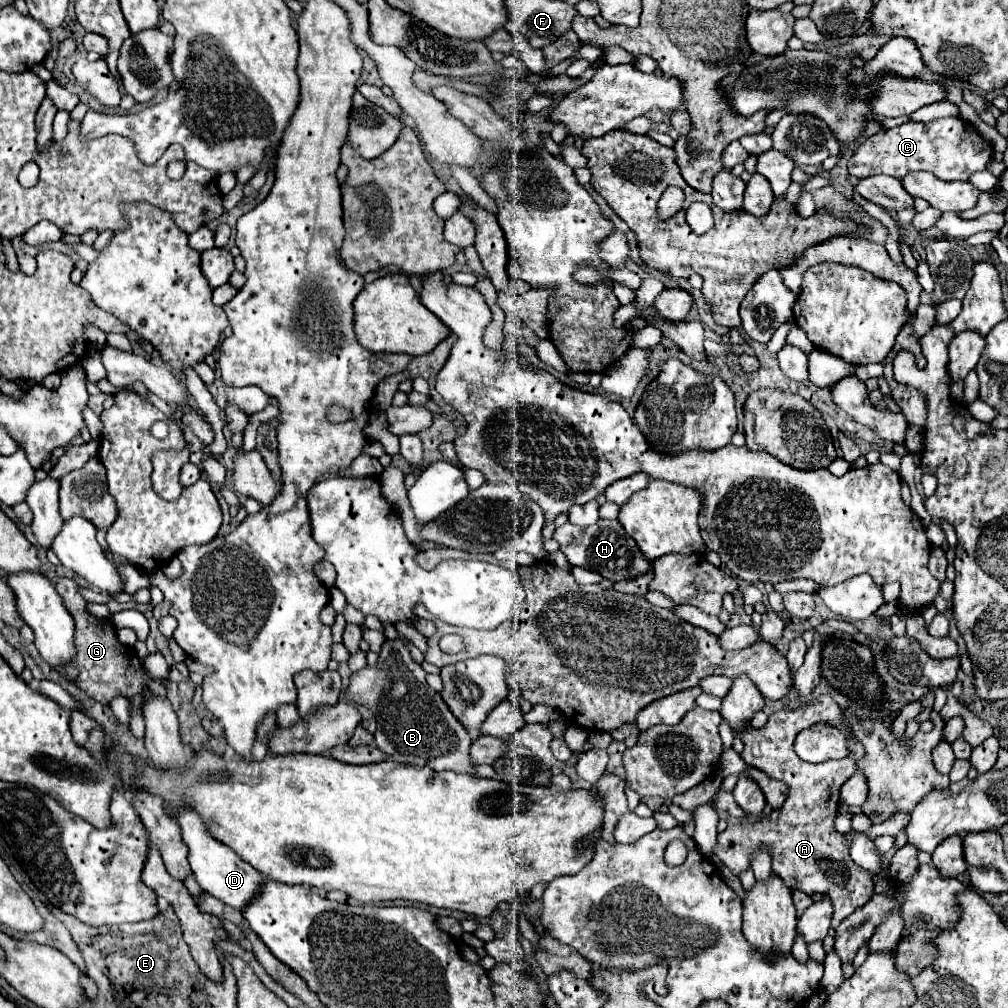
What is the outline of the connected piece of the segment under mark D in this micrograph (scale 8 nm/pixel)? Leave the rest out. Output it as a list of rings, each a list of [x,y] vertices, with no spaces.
[[[184,808],[178,812],[178,824],[182,828],[182,838],[190,850],[188,860],[190,860],[192,872],[196,876],[196,882],[202,886],[202,890],[236,910],[244,910],[252,902],[252,898],[260,894],[260,888],[266,882],[266,876],[260,874],[254,866],[250,866],[246,860],[242,860],[232,848],[214,840],[208,834],[202,818],[196,816],[196,812],[192,812],[190,808]]]

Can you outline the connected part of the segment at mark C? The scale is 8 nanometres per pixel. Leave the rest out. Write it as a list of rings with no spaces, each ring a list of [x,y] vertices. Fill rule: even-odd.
[[[942,118],[926,124],[908,122],[896,128],[880,130],[874,136],[866,138],[848,160],[848,174],[856,178],[888,174],[902,180],[910,172],[924,170],[948,182],[968,180],[974,172],[986,168],[990,162],[990,150],[992,146],[964,120]]]

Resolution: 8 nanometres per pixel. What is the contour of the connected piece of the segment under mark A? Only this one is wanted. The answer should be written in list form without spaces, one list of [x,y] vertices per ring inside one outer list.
[[[818,696],[796,710],[782,710],[768,718],[762,728],[748,728],[744,730],[742,742],[744,752],[740,754],[742,760],[772,778],[784,780],[790,788],[790,794],[782,808],[772,810],[772,814],[764,816],[754,824],[728,824],[724,832],[718,834],[716,856],[724,866],[728,866],[734,874],[744,872],[750,868],[752,852],[756,852],[762,844],[768,844],[772,850],[772,866],[774,872],[786,882],[792,890],[802,890],[806,894],[814,892],[828,892],[834,904],[834,920],[832,928],[836,928],[846,916],[850,916],[856,908],[864,906],[874,896],[872,874],[850,858],[848,838],[834,830],[834,818],[838,816],[838,802],[840,802],[840,786],[854,774],[856,760],[864,756],[864,748],[852,738],[850,750],[852,754],[838,760],[838,762],[824,762],[824,764],[808,764],[800,760],[794,752],[794,738],[796,734],[814,722],[828,722],[834,724],[844,734],[850,728],[842,720],[840,706],[830,696]]]

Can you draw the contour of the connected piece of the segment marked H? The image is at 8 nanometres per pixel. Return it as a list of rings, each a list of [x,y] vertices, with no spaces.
[[[598,520],[596,524],[586,528],[566,522],[554,530],[554,540],[560,544],[560,550],[566,554],[570,566],[596,570],[612,582],[628,580],[632,576],[644,574],[650,568],[650,562],[642,556],[636,542],[624,532],[618,520]]]

